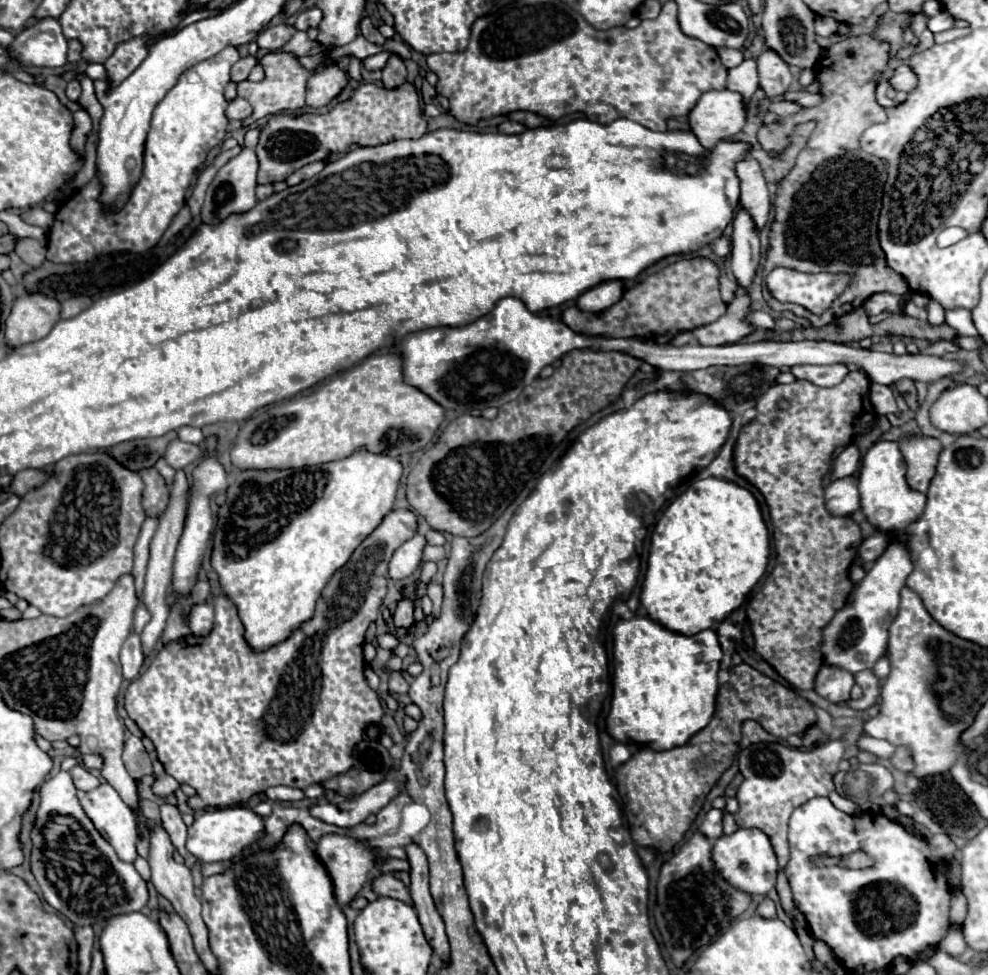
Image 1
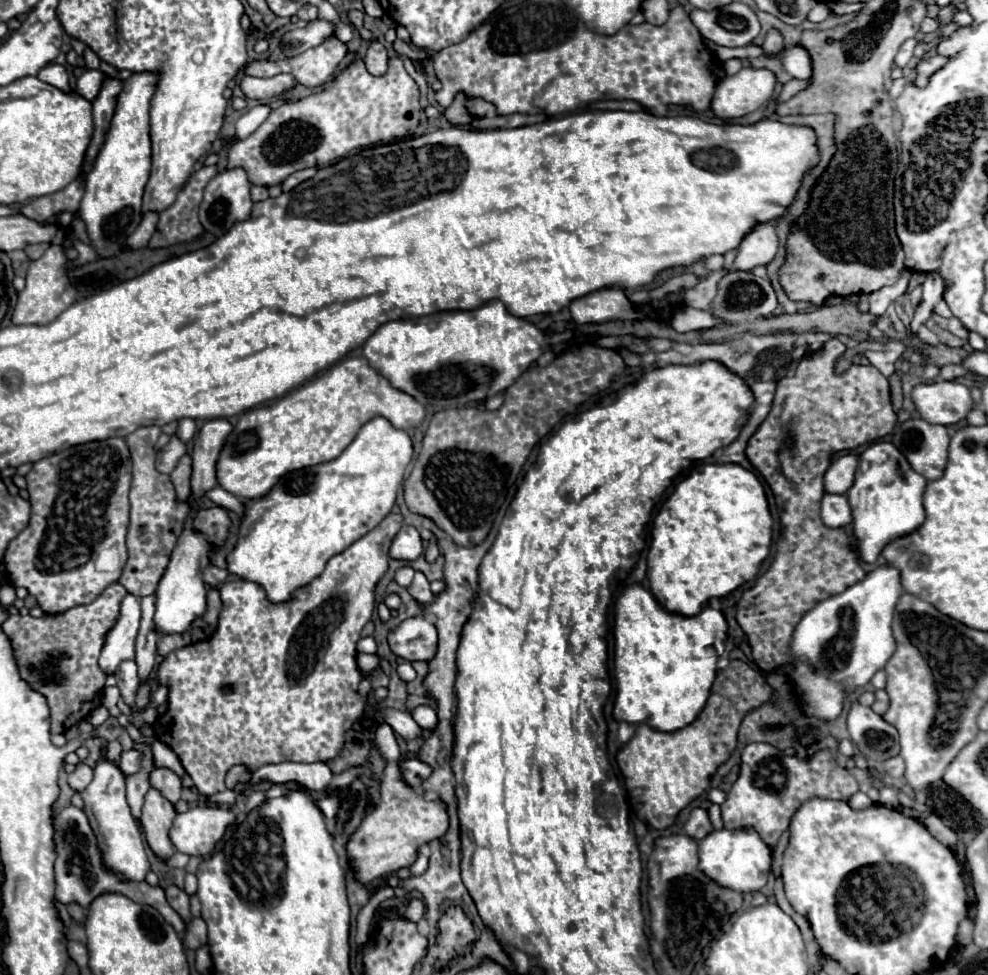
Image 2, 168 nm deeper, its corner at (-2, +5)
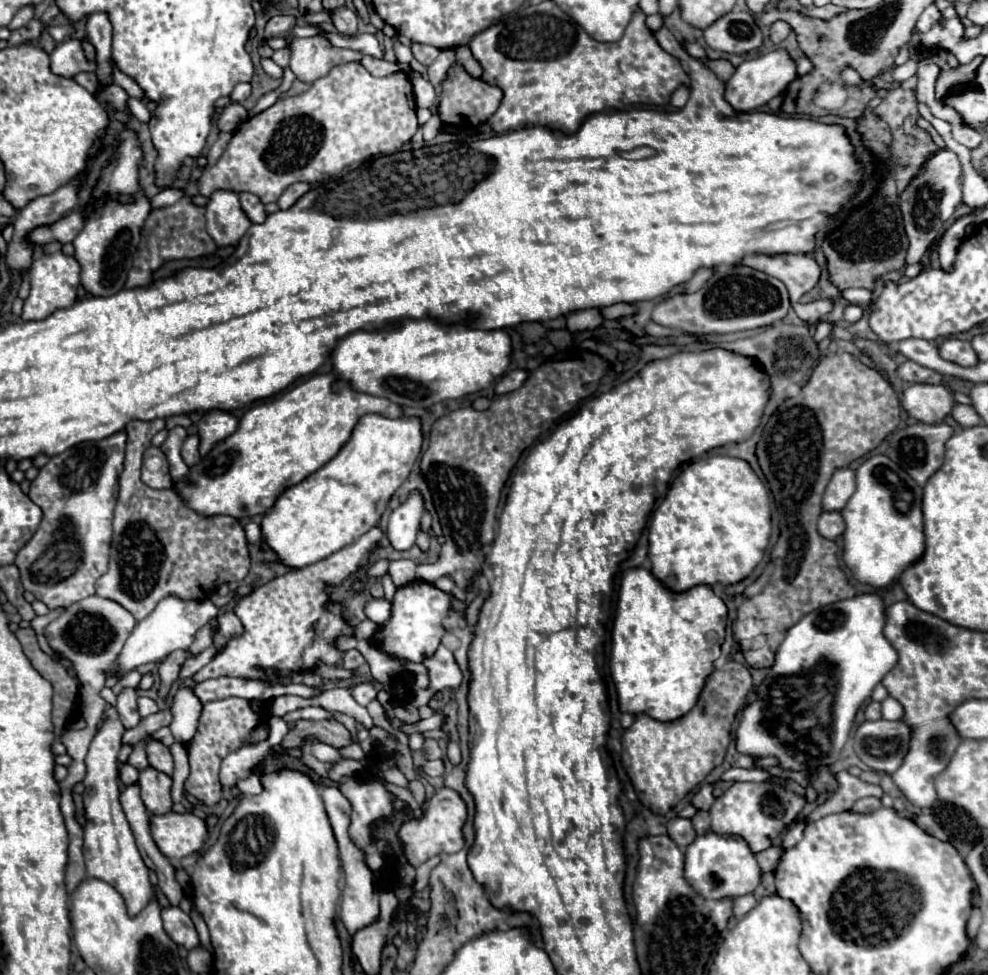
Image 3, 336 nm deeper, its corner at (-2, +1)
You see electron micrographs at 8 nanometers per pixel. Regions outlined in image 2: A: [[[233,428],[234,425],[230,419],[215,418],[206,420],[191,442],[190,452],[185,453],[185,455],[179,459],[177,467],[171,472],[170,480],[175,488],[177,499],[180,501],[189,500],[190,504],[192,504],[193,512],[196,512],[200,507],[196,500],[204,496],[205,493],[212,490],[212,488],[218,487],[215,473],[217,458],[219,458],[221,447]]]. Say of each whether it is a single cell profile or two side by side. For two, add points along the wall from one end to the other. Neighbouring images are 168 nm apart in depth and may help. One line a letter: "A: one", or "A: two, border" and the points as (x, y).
A: two, border (190, 452), (190, 476), (189, 499)

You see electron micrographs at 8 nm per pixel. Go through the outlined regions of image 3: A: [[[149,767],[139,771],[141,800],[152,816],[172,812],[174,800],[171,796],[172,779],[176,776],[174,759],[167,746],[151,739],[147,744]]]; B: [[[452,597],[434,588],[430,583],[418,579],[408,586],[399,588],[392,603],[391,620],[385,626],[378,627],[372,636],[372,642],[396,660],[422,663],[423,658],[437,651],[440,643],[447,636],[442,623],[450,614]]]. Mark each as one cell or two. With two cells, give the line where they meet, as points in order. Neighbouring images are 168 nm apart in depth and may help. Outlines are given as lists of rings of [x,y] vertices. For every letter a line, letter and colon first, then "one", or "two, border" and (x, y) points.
A: two, border (149, 764), (152, 768), (172, 778)
B: one

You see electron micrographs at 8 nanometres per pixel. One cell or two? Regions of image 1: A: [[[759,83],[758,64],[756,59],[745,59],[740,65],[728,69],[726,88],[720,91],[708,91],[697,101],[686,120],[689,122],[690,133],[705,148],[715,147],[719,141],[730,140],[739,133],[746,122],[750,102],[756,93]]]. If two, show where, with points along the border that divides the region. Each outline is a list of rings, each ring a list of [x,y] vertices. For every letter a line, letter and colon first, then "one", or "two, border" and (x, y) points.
A: two, border (725, 88), (735, 91), (741, 97), (746, 111)

